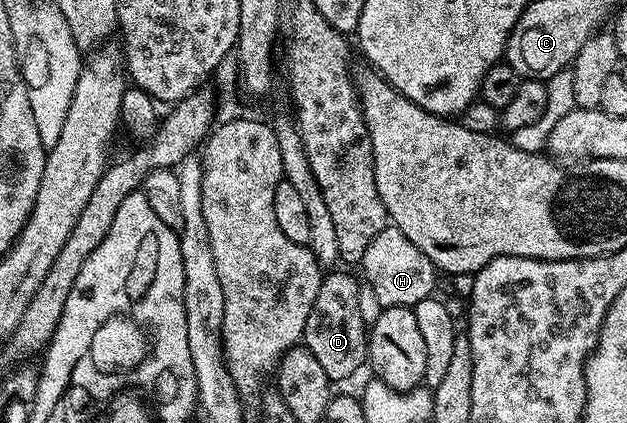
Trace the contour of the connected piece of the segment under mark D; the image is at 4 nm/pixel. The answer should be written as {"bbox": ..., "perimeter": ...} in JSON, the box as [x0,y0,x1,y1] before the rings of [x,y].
{"bbox":[302,268,368,384],"perimeter":[[[342,268],[323,277],[320,292],[316,292],[312,312],[308,312],[308,324],[304,324],[302,333],[302,342],[306,349],[312,352],[312,356],[316,356],[317,362],[334,384],[338,384],[341,378],[352,377],[368,362],[368,322],[367,319],[362,319],[362,298],[358,295],[359,279],[355,278],[345,274]]]}

